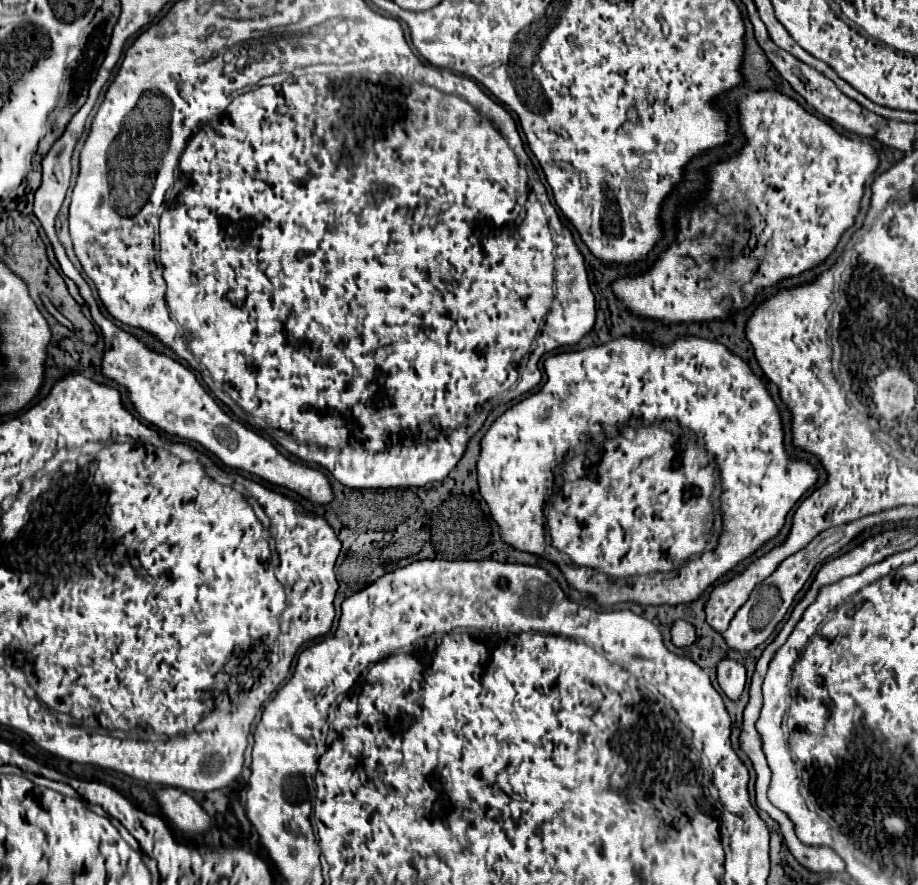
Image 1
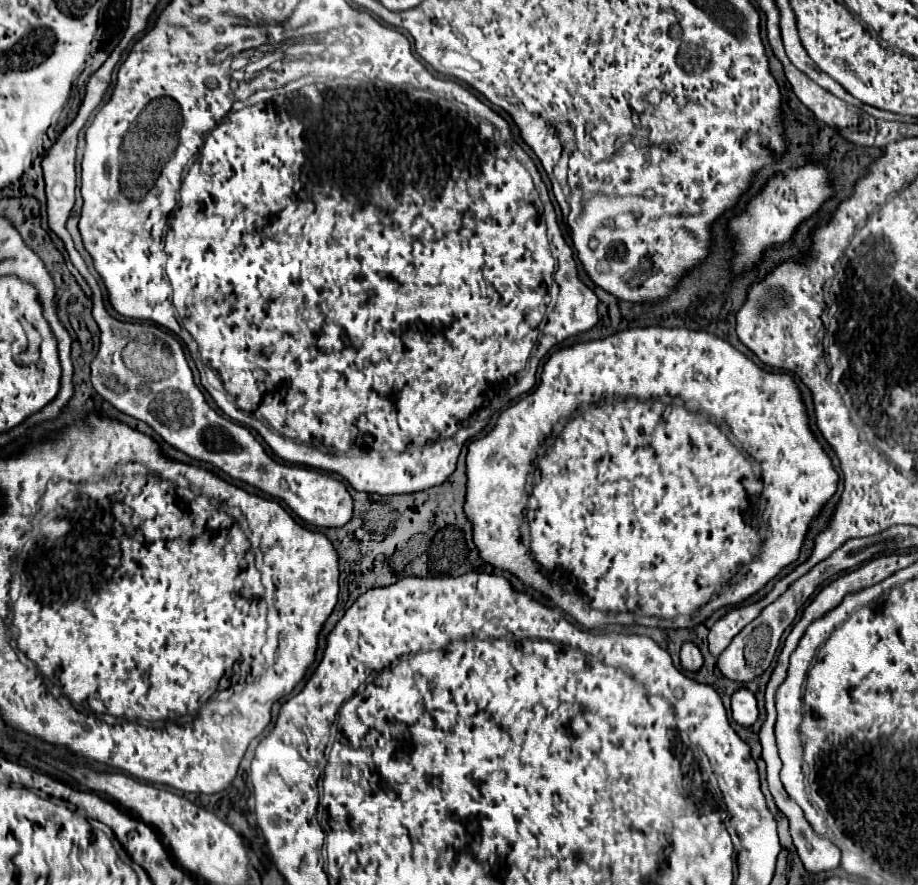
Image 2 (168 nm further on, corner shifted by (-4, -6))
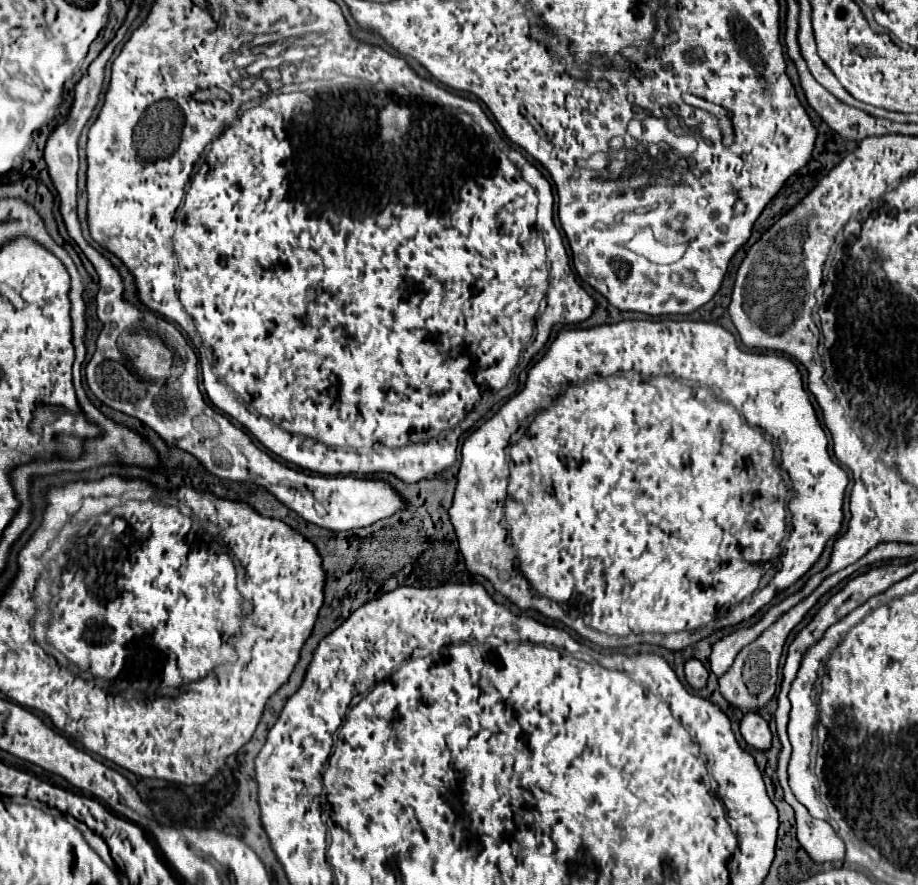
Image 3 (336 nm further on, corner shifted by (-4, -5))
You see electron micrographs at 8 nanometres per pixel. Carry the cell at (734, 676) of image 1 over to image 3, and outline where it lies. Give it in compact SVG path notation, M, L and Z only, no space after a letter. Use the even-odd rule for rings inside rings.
M747 713L743 717L741 735L747 741L747 745L751 745L753 749L759 749L759 751L769 751L771 749L773 735L769 731L767 721L757 713Z

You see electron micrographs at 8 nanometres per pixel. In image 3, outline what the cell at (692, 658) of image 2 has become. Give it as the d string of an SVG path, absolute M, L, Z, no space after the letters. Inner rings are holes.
M689 659L685 663L685 679L693 689L703 689L707 685L707 677L709 677L709 673L701 661Z

